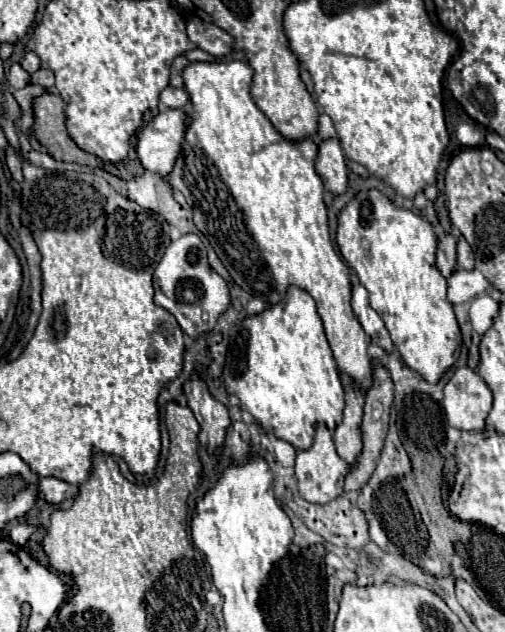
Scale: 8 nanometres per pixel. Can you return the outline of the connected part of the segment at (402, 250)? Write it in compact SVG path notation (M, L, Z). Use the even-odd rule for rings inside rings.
M377 190L359 192L339 214L337 244L345 262L357 272L361 284L369 292L371 308L381 316L391 340L401 354L403 362L429 384L437 384L441 376L455 364L455 350L461 346L461 330L453 314L453 304L447 300L447 280L435 266L437 236L433 226L403 208L397 208L389 198Z

